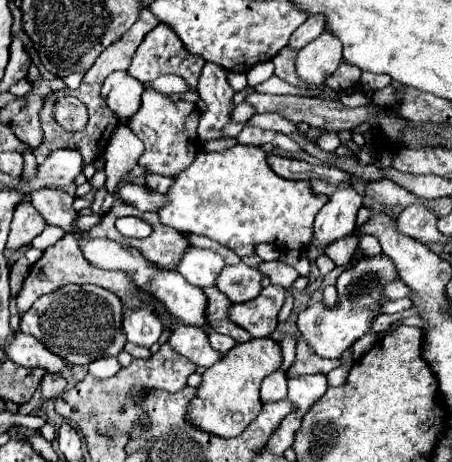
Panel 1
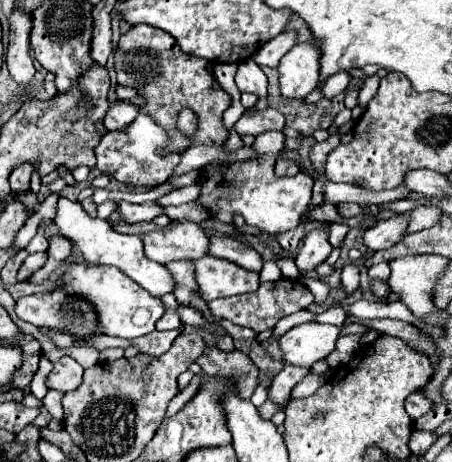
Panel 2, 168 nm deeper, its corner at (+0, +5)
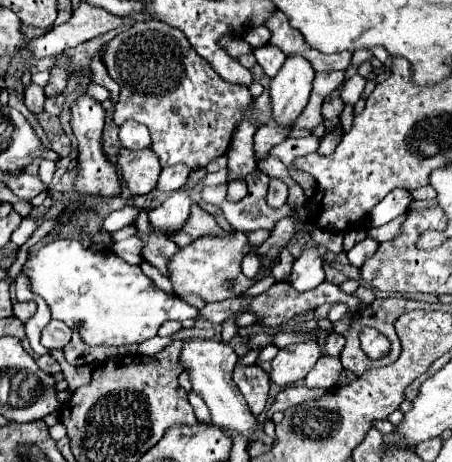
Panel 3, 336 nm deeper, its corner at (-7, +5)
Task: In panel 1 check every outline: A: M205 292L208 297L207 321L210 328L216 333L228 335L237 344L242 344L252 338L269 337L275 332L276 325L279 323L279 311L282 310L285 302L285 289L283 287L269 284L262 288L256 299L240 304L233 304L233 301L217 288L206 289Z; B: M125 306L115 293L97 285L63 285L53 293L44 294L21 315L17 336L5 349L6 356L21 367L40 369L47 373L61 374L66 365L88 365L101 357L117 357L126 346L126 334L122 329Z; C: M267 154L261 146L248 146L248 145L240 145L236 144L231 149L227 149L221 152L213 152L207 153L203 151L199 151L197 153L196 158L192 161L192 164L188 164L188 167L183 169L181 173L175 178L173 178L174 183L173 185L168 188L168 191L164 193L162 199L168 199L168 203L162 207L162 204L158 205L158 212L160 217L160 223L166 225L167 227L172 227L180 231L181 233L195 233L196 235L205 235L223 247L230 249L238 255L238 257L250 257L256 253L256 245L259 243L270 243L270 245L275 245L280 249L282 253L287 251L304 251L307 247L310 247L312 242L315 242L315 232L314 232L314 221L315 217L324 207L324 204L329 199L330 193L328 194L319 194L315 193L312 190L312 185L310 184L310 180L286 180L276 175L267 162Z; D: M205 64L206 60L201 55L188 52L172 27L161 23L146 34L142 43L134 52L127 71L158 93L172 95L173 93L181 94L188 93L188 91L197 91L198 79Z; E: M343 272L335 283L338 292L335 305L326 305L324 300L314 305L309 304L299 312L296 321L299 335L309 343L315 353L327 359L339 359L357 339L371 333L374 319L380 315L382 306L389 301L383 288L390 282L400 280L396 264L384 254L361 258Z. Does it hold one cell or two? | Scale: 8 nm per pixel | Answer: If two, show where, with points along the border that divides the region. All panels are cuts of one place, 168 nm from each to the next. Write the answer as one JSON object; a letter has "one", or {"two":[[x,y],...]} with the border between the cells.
{"A":{"two":[[232,303],[228,310],[229,318],[239,324],[252,337]]},"B":{"two":[[19,332],[31,335],[51,352],[54,352],[67,362]]},"C":"one","D":{"two":[[147,84],[158,76],[172,73],[179,75],[190,90]]},"E":"one"}

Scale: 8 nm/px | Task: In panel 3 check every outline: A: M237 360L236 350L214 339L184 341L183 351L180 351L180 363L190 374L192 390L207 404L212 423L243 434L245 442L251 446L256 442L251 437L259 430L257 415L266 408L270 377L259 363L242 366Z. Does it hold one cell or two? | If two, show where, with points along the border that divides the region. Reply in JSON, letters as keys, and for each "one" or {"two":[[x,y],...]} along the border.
{"A":{"two":[[236,363],[232,370],[232,381],[243,397],[243,402],[256,415]]}}

